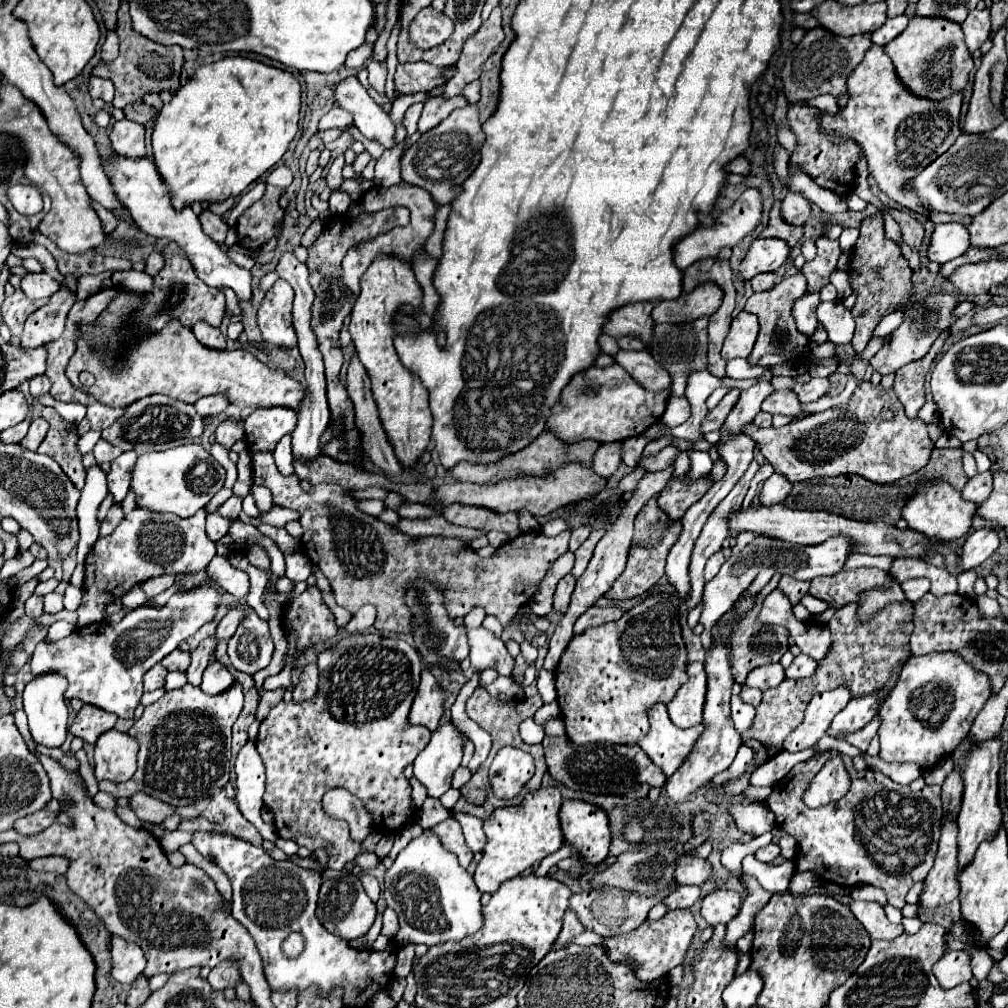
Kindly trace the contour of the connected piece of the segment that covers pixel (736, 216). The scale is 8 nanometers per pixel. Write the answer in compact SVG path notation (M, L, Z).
M745 189L743 195L735 201L733 207L729 207L727 211L723 211L719 215L719 219L715 221L715 227L707 229L703 225L699 225L691 235L687 235L683 241L679 241L675 245L675 263L679 269L687 269L691 263L701 261L701 259L709 259L715 257L721 249L725 247L735 247L743 237L747 237L749 233L755 231L755 227L759 225L763 217L763 201L761 201L761 191L759 189Z

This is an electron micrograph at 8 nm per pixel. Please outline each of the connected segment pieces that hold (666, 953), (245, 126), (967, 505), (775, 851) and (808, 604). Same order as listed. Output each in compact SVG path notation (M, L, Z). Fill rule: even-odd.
M675 909L675 911L667 911L667 915L661 917L659 921L643 923L641 927L633 929L627 935L607 937L603 941L603 947L607 947L611 959L615 959L615 961L625 959L627 963L631 963L631 967L639 975L639 979L651 981L661 975L667 975L673 967L677 967L685 959L695 931L697 931L697 923L695 923L691 911Z
M225 57L203 65L181 87L171 103L163 105L153 125L153 157L159 175L167 181L175 209L193 201L223 201L245 191L255 179L269 171L287 151L297 133L301 109L301 85L293 73L253 61L249 57Z
M937 481L929 491L917 493L907 507L903 507L903 519L907 519L909 529L921 531L927 537L937 537L943 541L955 541L971 533L971 521L975 517L977 505L961 499L961 493L955 491L949 483Z
M769 843L769 845L761 847L761 849L755 853L755 857L757 857L759 861L765 861L765 863L773 861L777 855L781 855L781 847L779 847L777 843Z
M805 595L800 603L811 613L811 614L817 614L817 613L823 613L825 610L828 609L828 605L811 596L811 595Z

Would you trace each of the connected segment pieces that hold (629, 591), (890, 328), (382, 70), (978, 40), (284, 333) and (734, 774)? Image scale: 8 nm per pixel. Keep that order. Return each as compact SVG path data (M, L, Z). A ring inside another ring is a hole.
M675 521L669 533L651 547L633 547L629 551L627 567L617 583L607 593L611 599L631 599L649 591L665 573L665 559L673 543L677 541L681 523Z
M895 311L885 316L875 328L873 337L884 337L891 334L902 322L902 311Z
M387 59L379 63L369 63L369 85L379 91L379 95L385 95L385 79L387 79Z
M973 9L967 15L967 19L963 21L963 33L965 33L965 45L967 45L969 53L975 53L991 33L989 11L987 9L983 9L983 11Z
M277 279L271 291L265 293L265 299L257 311L257 325L265 343L285 349L297 347L291 305L293 305L293 287L285 279Z
M741 745L739 747L739 751L737 751L737 757L733 759L733 763L731 763L731 767L729 769L725 769L723 773L719 773L719 775L715 775L715 779L711 781L711 785L715 785L715 787L719 787L719 785L723 785L725 781L731 781L731 779L737 779L737 777L741 777L743 775L743 771L747 771L749 767L751 767L751 771L753 769L757 769L759 765L755 765L753 761L753 755L755 751L751 749L751 747L747 747L747 745Z

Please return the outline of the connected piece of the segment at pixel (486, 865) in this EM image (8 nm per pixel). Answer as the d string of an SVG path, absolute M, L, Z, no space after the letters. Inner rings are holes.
M541 787L537 791L529 791L521 805L509 805L495 809L489 819L485 819L487 845L483 849L483 859L475 871L475 883L481 893L493 893L499 885L519 873L531 869L537 861L557 851L563 845L563 831L559 825L559 809L561 809L561 791L559 787Z

